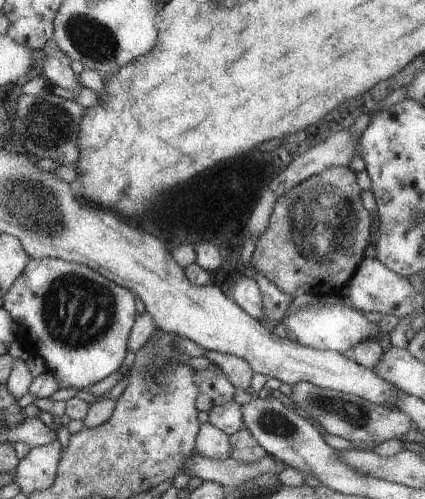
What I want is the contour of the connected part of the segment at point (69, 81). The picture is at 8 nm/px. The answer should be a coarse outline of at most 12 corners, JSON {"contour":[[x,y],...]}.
{"contour":[[62,51],[45,52],[42,76],[54,86],[79,93],[80,76]]}

